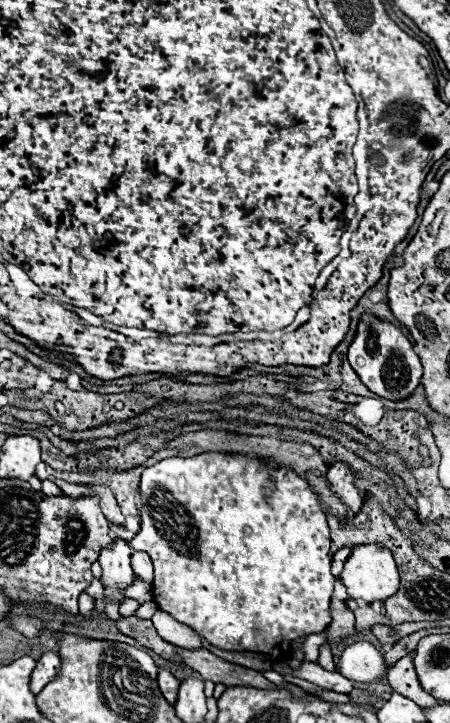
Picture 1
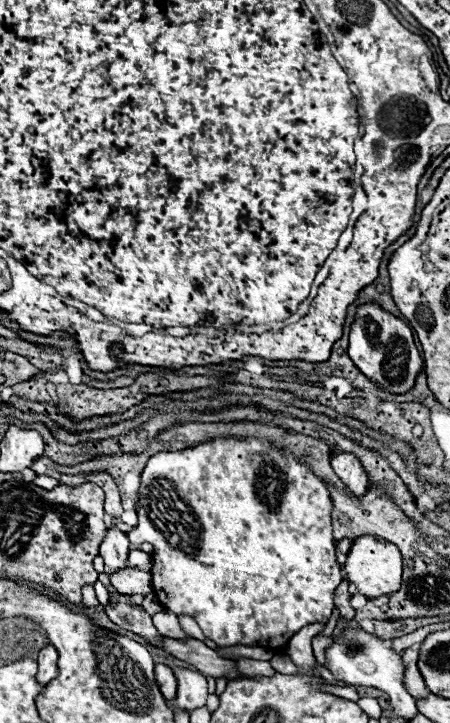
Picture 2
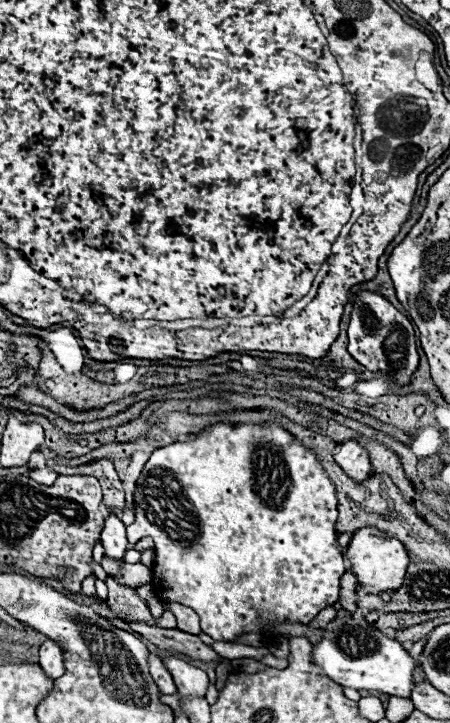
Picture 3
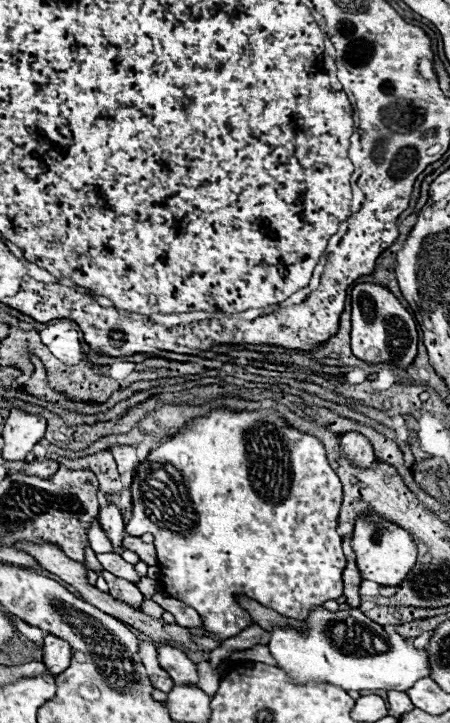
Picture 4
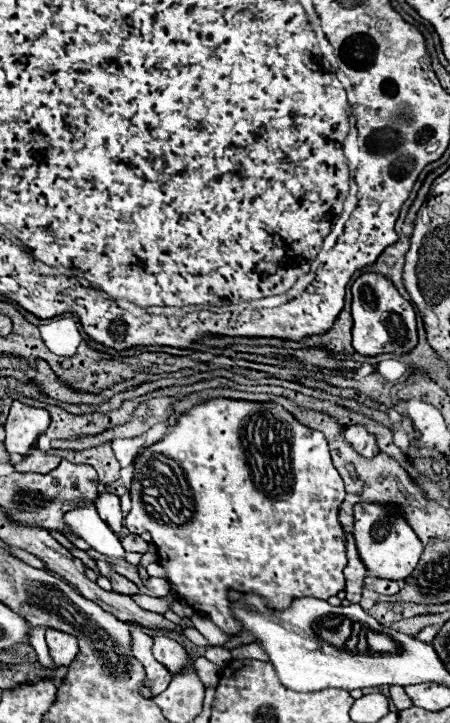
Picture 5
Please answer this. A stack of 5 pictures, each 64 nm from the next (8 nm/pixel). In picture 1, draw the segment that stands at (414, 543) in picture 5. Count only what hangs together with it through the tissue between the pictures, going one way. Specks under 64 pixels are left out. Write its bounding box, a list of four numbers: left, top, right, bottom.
[340,544,400,604]

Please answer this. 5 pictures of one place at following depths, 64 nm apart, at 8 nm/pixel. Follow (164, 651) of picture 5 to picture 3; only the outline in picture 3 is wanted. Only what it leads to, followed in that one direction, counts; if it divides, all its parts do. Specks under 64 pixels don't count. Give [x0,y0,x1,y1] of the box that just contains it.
[164,654,208,696]

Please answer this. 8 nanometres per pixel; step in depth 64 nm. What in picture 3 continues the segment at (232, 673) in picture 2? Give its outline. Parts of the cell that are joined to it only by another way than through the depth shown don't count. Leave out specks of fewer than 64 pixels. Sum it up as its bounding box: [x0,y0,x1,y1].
[130,622,216,662]

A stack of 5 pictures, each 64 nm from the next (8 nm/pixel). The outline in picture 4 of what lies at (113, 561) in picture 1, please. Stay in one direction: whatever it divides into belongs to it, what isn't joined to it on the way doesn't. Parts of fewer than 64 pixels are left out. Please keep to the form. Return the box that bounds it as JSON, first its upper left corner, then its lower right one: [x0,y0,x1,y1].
[100,502,124,548]

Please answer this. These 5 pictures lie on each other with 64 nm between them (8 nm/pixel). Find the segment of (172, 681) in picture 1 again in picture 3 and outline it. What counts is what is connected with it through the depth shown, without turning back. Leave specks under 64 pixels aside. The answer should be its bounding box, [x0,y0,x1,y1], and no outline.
[148,652,176,694]

